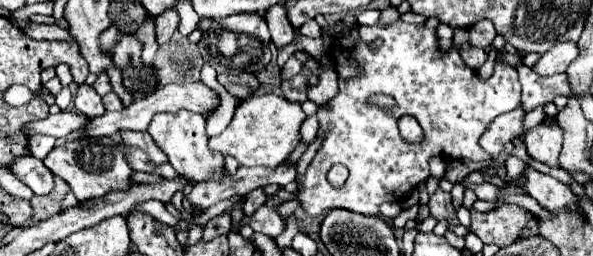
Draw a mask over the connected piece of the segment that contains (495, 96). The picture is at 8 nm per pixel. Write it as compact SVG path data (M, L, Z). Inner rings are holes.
M397 19L393 25L373 25L373 27L355 27L349 37L337 39L333 47L333 59L339 75L339 93L327 103L327 109L319 109L317 117L321 123L319 135L323 135L323 145L309 163L305 175L299 179L301 189L297 191L301 207L311 215L319 217L331 209L347 209L361 215L379 215L379 205L387 201L401 201L409 189L429 177L429 157L447 157L447 159L469 159L469 161L489 161L491 157L481 151L477 139L485 133L487 125L501 113L513 111L521 101L521 83L517 79L517 69L505 63L495 63L495 73L491 79L483 81L475 69L467 67L453 47L449 53L437 49L435 29L409 25ZM381 39L381 47L371 49L371 45ZM385 93L395 99L393 107L381 107L371 103L371 95ZM411 115L419 121L423 129L423 141L409 143L399 135L397 117ZM333 165L345 165L349 177L345 187L333 189L327 183L327 171Z

